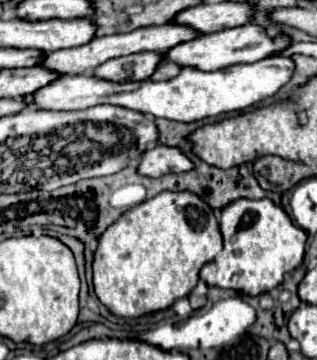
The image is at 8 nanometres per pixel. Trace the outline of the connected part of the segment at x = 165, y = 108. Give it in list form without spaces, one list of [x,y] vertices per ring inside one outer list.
[[[266,57],[256,63],[234,65],[212,73],[184,67],[180,69],[178,77],[162,83],[154,83],[148,79],[148,81],[132,81],[120,85],[92,75],[62,75],[56,81],[52,81],[52,85],[44,85],[44,89],[36,89],[36,93],[28,93],[28,97],[22,97],[22,101],[28,101],[26,109],[58,109],[58,111],[88,109],[94,105],[110,103],[110,105],[120,105],[126,109],[148,113],[152,117],[166,117],[166,119],[190,123],[220,113],[242,111],[258,101],[272,97],[292,77],[292,69],[294,63],[290,57]]]

